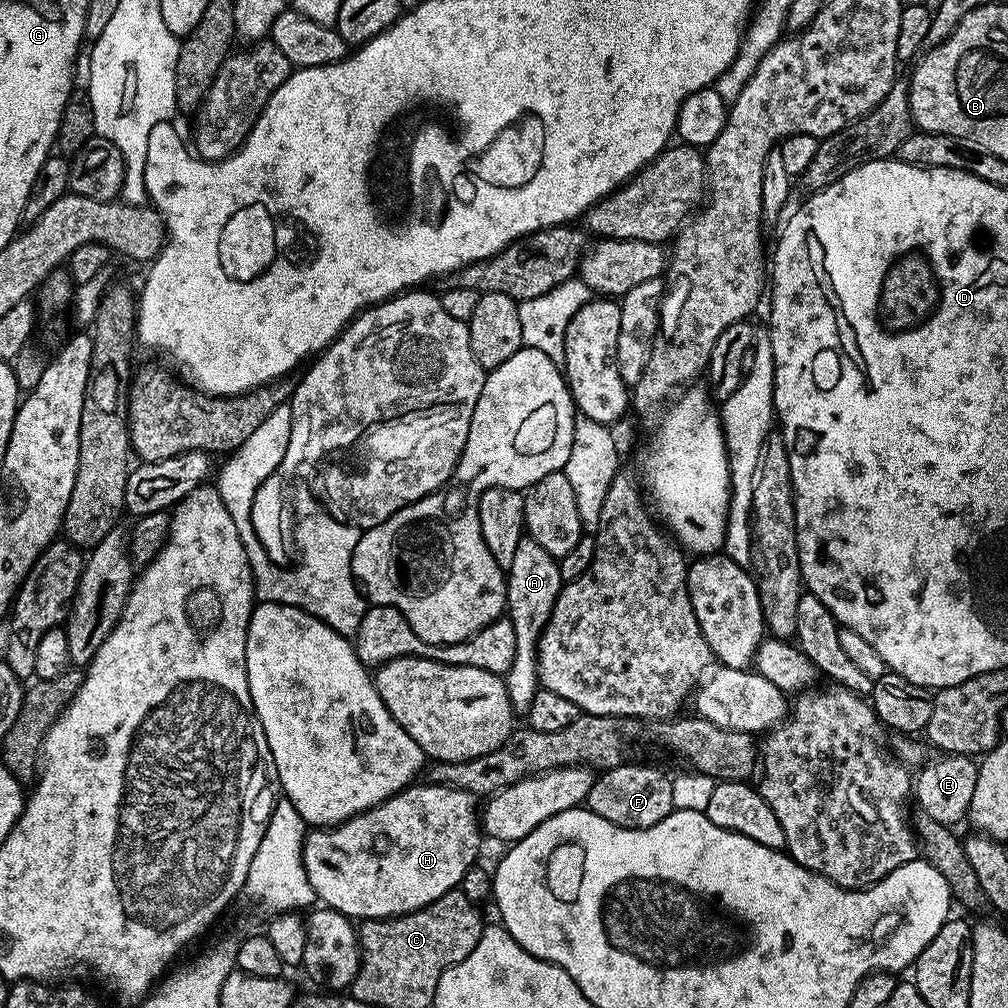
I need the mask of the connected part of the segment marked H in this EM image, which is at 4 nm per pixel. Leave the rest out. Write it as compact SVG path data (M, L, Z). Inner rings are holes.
M416 782L403 792L397 792L389 800L383 800L368 812L359 812L357 816L351 816L335 826L320 826L309 831L304 838L304 869L306 878L310 878L310 886L314 886L317 901L323 902L327 907L360 922L389 920L391 916L404 916L407 912L417 912L419 908L425 908L427 904L433 904L438 898L442 898L442 894L459 889L466 872L480 860L480 836L482 837L482 816L478 811L477 797L466 790L447 788L444 784Z

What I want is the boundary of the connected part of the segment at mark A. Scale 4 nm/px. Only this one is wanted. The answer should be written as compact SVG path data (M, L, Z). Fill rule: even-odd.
M524 535L518 542L514 553L514 562L506 566L508 581L508 603L506 605L507 619L514 626L514 638L518 642L518 654L514 654L514 666L506 674L508 697L512 703L513 713L527 714L530 702L534 702L536 692L542 685L540 671L536 665L536 650L540 646L540 636L544 627L550 622L554 610L554 602L558 598L562 587L560 566L557 557L550 555L532 537Z

